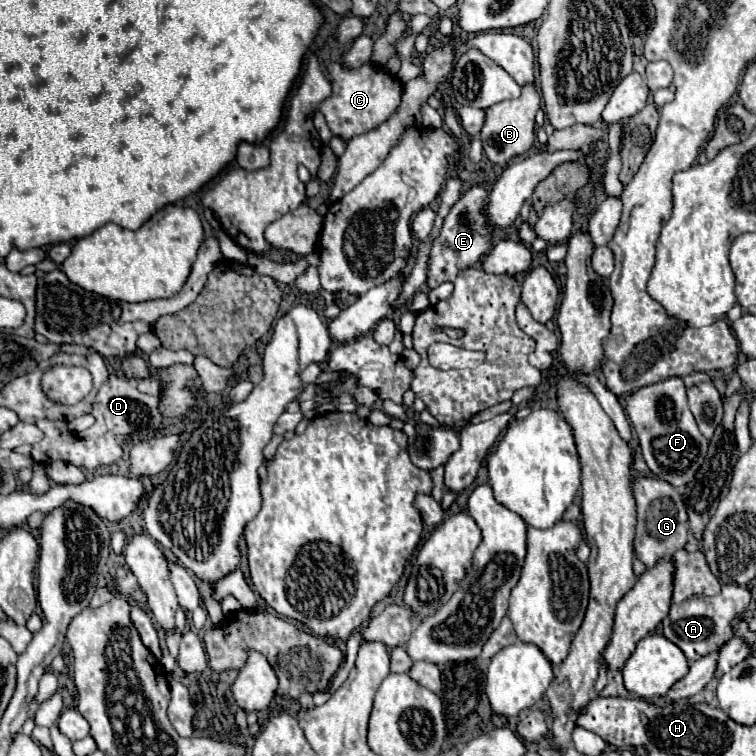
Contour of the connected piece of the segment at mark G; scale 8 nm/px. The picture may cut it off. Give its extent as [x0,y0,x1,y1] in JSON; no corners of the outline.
[632,476,688,568]

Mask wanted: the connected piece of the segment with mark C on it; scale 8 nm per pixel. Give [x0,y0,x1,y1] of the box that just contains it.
[318,62,400,140]

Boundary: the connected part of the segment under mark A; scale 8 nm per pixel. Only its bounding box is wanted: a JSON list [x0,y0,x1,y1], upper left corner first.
[662,584,750,662]

